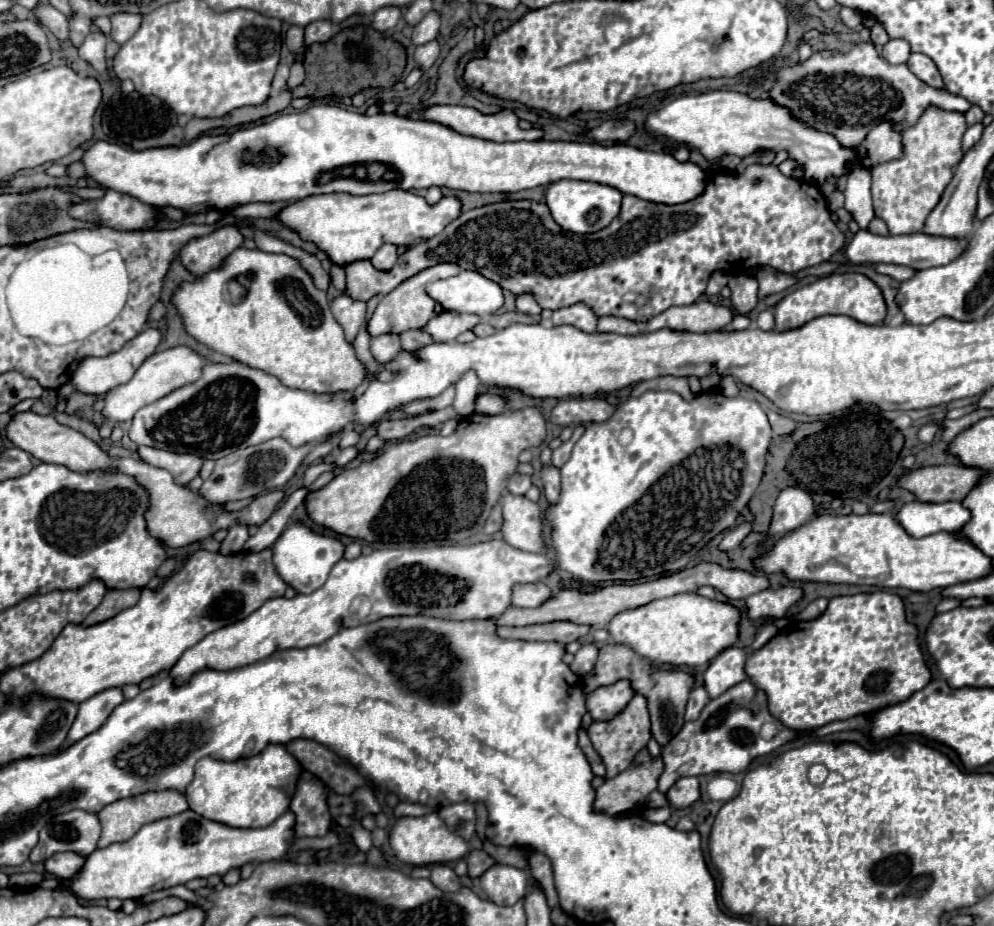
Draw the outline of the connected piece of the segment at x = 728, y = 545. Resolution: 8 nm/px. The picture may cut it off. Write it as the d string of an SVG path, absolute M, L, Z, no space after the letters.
M745 522L745 524L739 524L739 526L735 526L735 528L731 528L727 534L725 534L725 538L719 542L719 550L723 550L723 552L727 552L727 550L733 550L733 548L737 548L739 546L739 542L747 536L751 532L751 524L749 522Z

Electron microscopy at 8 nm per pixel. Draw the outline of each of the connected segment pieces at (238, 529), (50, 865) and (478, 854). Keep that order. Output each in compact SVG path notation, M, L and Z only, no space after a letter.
M235 524L229 528L227 538L221 542L221 554L237 554L241 552L243 544L247 542L249 534L247 534L247 526L245 524Z
M59 852L45 862L45 868L49 874L53 874L61 880L67 880L67 878L75 876L79 872L79 868L83 868L83 860L85 858L75 852Z
M473 850L467 856L467 876L469 878L477 878L481 876L487 868L491 868L495 864L495 860L485 852L485 850Z

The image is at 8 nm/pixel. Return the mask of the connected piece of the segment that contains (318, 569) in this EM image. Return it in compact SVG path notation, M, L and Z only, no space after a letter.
M293 522L291 526L287 526L277 542L271 546L275 570L289 586L293 586L301 594L311 594L315 592L315 588L321 588L325 584L331 568L343 558L343 550L343 542L333 536L317 534L301 522Z

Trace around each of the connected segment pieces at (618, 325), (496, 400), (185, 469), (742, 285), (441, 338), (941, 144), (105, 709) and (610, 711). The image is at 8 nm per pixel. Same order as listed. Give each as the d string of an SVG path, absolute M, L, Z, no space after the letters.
M601 316L601 318L599 318L599 324L597 324L597 330L599 330L599 332L615 332L615 334L633 336L633 334L639 334L641 328L639 328L637 322L631 322L631 320L625 320L625 318Z
M491 392L487 394L481 394L475 402L475 412L479 414L503 414L507 408L505 408L505 400L501 396L495 396Z
M139 446L137 450L139 458L151 466L163 468L167 472L171 472L173 480L177 484L189 484L201 470L203 458L193 456L193 454L173 454L167 450L157 450L157 448L149 448L149 446Z
M737 274L729 278L729 288L731 288L731 306L739 314L749 314L759 298L757 298L757 280L753 276Z
M445 310L439 316L433 316L421 330L425 330L433 342L451 342L461 332L471 330L479 322L481 318L475 314L459 314Z
M927 108L925 114L919 118L919 122L913 128L907 128L901 138L903 138L903 154L897 160L889 160L883 164L877 164L875 168L871 168L871 176L873 176L873 186L871 186L871 194L873 194L873 208L875 208L875 216L885 220L889 234L915 234L923 230L925 218L929 216L929 212L939 204L943 188L951 182L953 176L953 168L955 164L959 164L959 160L963 158L963 150L961 150L961 138L967 130L965 124L965 116L957 114L957 112L945 112L941 108Z
M107 688L107 690L91 696L89 700L81 702L77 720L73 722L67 742L63 746L69 746L69 744L81 740L83 736L95 732L107 720L107 716L115 710L115 706L121 704L123 700L125 698L123 698L121 688Z
M617 680L609 686L599 686L587 694L587 712L593 722L605 722L615 718L631 700L635 690L629 680Z

